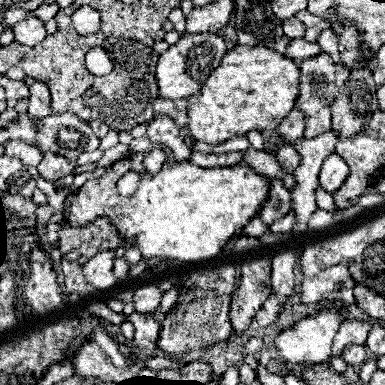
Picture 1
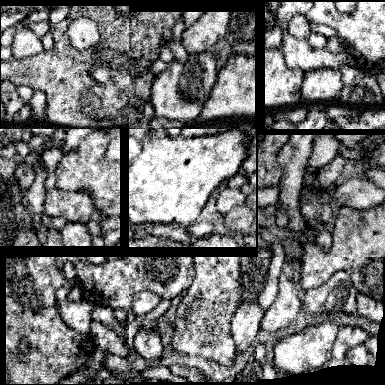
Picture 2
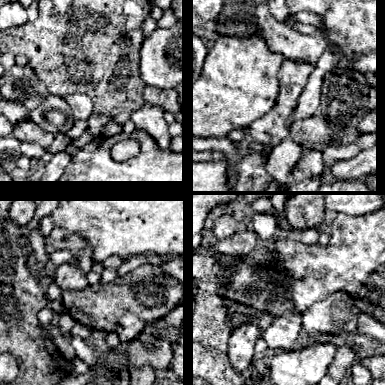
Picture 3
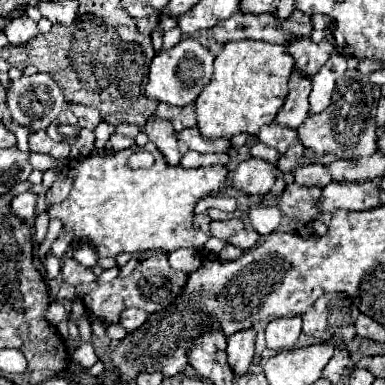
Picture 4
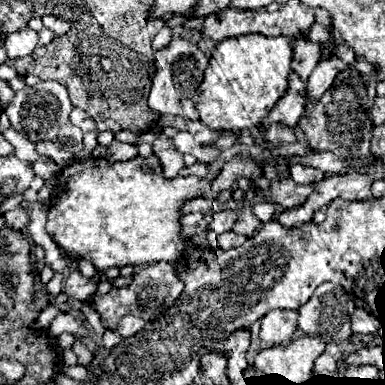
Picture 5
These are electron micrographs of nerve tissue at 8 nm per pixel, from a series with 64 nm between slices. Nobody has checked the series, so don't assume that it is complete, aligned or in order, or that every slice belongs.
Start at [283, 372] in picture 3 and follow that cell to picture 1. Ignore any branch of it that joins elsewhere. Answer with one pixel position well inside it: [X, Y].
[309, 343]

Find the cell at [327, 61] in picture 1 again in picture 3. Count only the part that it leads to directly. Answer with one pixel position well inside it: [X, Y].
[294, 75]

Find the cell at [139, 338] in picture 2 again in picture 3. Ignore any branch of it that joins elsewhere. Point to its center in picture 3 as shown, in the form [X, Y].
[141, 377]

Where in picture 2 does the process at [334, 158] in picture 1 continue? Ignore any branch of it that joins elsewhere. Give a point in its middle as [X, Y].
[326, 147]

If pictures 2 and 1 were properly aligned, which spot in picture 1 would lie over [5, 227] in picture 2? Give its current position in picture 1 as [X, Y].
[22, 269]

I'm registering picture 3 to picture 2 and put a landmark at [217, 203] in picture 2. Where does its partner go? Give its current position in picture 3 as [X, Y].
[219, 228]

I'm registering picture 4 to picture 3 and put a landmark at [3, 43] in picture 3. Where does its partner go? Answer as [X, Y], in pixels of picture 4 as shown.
[14, 55]

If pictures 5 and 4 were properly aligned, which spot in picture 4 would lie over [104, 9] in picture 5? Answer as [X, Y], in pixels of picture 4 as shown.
[101, 1]

